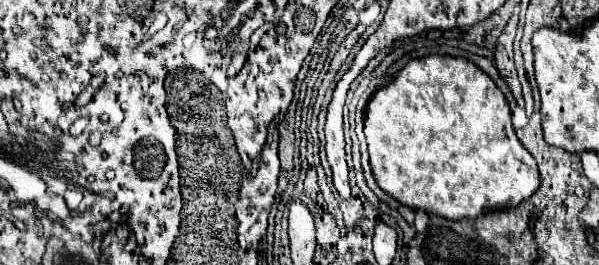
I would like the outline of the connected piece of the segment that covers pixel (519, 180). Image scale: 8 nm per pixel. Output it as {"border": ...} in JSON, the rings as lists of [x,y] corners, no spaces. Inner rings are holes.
{"border":[[[430,54],[410,60],[366,106],[364,134],[374,178],[400,204],[446,218],[476,218],[490,210],[512,208],[540,188],[540,174],[534,156],[516,138],[510,116],[508,102],[492,78],[466,58]]]}

